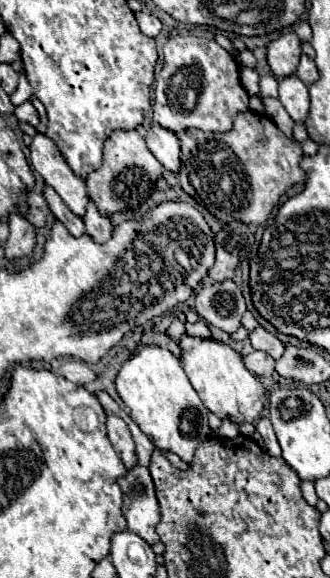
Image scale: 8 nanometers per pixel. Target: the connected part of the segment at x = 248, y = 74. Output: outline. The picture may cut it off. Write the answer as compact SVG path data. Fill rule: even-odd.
M242 68L242 84L250 92L250 96L260 96L260 86L258 86L258 74L252 68Z

